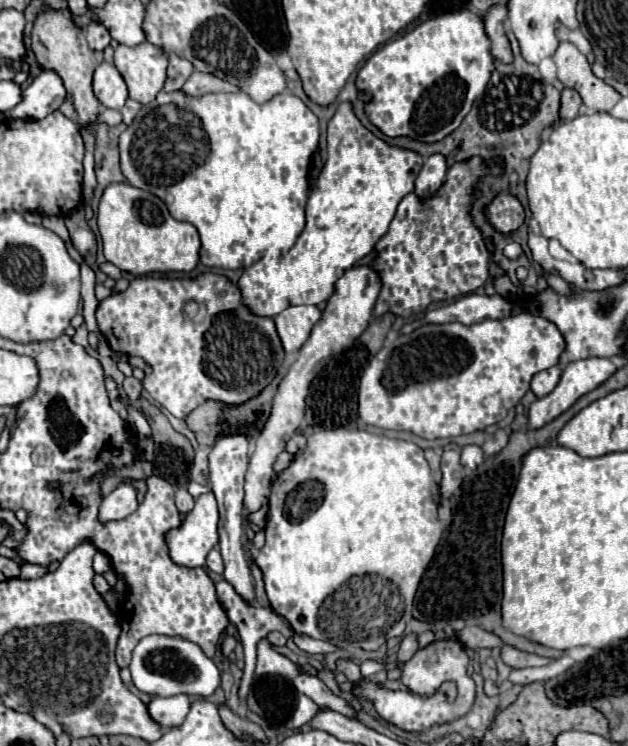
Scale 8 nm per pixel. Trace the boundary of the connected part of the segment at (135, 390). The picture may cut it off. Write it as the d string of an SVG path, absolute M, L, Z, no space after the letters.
M127 377L123 383L123 389L131 401L137 401L141 395L141 381L137 381L135 377Z

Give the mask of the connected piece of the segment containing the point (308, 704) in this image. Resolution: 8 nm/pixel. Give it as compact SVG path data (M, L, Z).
M299 695L299 703L297 703L297 709L293 713L293 727L303 727L307 725L317 713L321 711L321 707L317 703L313 703L309 697L305 695Z

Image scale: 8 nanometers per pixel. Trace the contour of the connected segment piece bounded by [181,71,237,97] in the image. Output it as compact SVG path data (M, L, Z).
M191 73L191 77L185 81L185 85L181 87L183 93L191 95L191 97L199 97L199 95L207 95L207 93L221 93L221 91L237 91L235 85L217 79L211 73Z

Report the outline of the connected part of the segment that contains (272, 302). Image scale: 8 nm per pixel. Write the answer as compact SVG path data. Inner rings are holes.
M349 101L339 103L335 115L329 121L327 153L329 155L323 171L309 193L307 225L299 235L295 247L277 261L253 263L239 279L243 301L255 315L275 317L289 305L319 305L327 301L333 295L335 281L359 259L371 253L375 243L387 233L399 201L415 189L415 179L423 167L423 157L417 151L389 145L387 141L375 137L367 127L363 127L363 123L355 117L353 105Z

